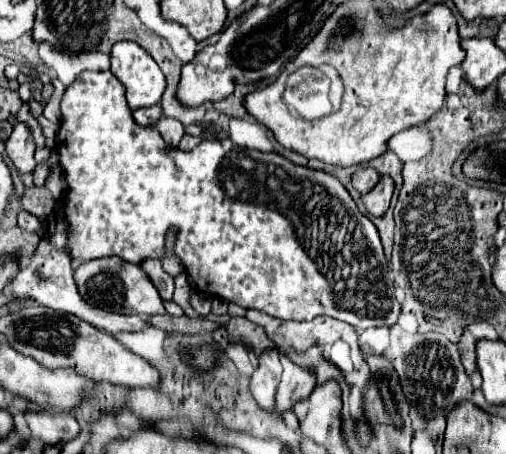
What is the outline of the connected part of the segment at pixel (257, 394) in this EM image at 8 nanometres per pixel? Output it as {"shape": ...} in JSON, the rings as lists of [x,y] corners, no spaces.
{"shape":[[[265,351],[259,357],[259,369],[251,375],[251,393],[257,405],[265,411],[275,411],[275,393],[277,393],[277,383],[281,379],[281,363],[279,363],[279,353],[277,351]]]}

